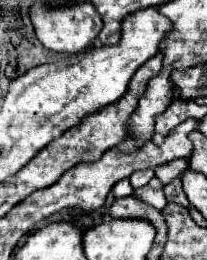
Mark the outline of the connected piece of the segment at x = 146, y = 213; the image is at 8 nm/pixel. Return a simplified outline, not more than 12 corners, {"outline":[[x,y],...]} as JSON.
{"outline":[[135,196],[111,206],[113,218],[141,218],[155,226],[155,244],[165,244],[167,224],[153,206]]}

